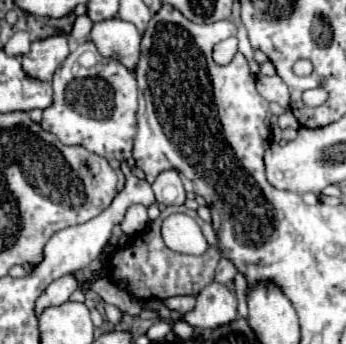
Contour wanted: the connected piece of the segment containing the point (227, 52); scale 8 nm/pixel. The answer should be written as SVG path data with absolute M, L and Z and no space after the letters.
M236 37L224 39L214 47L214 61L220 65L226 65L226 63L230 63L230 59L234 57L236 51L238 51L238 39Z

